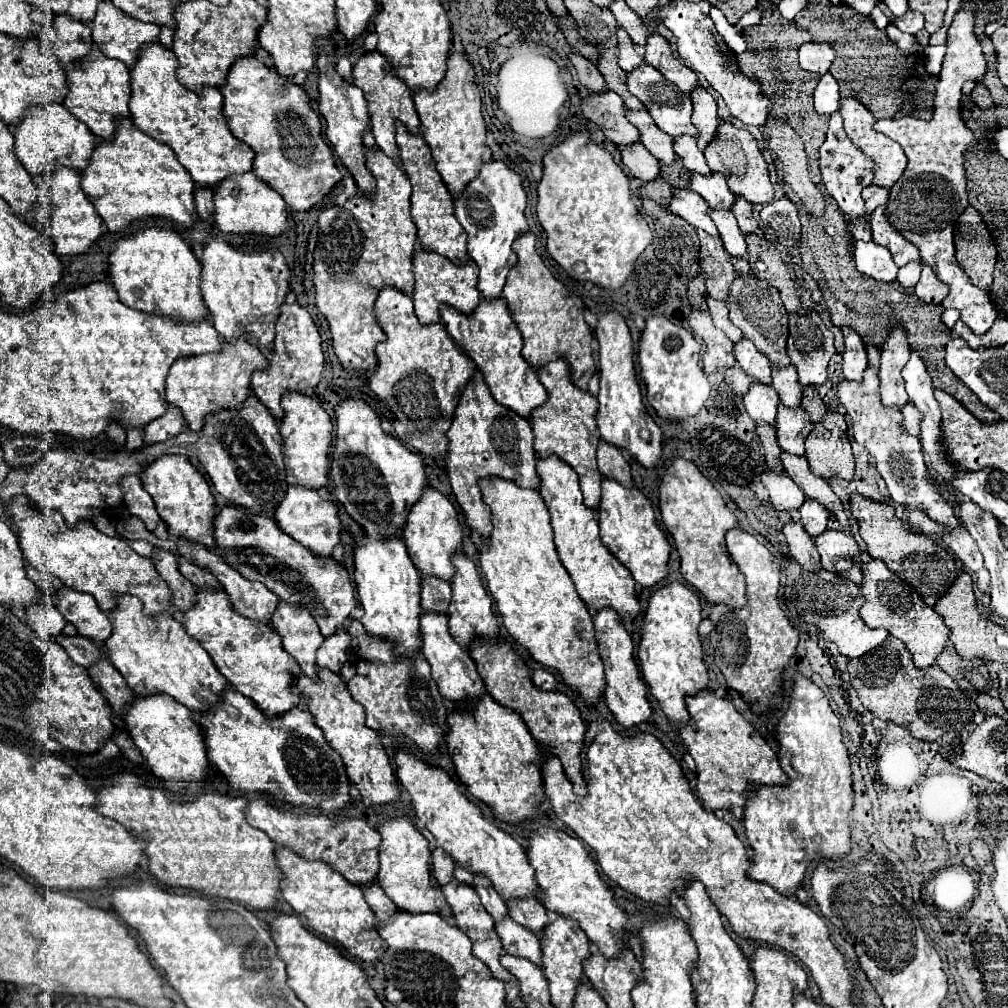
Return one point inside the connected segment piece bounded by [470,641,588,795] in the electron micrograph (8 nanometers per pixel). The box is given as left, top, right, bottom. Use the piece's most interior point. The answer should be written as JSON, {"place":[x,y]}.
{"place":[552,718]}

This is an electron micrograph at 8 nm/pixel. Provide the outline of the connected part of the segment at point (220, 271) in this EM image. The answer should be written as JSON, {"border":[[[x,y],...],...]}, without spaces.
{"border":[[[216,239],[204,247],[202,253],[202,295],[212,313],[214,329],[222,335],[226,343],[236,343],[242,335],[246,335],[248,343],[254,343],[258,349],[272,351],[274,341],[274,325],[280,315],[280,305],[288,295],[288,279],[290,269],[280,251],[246,251],[228,245],[224,239]]]}

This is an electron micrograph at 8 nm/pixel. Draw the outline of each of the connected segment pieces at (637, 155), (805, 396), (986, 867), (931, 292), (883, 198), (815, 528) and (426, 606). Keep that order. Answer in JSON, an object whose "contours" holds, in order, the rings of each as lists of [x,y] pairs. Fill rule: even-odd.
{"contours":[[[[640,143],[626,145],[620,149],[622,153],[622,163],[630,169],[630,173],[640,179],[640,181],[654,181],[660,175],[660,165],[656,157],[652,157]]],[[[804,387],[804,393],[802,393],[802,407],[806,409],[806,413],[810,415],[810,419],[816,423],[824,417],[826,413],[826,407],[816,391],[816,387]]],[[[974,839],[974,841],[970,843],[970,851],[972,851],[974,861],[978,863],[978,869],[974,869],[974,871],[984,873],[988,876],[995,874],[992,855],[990,855],[990,853],[992,853],[992,849],[990,849],[990,845],[988,845],[986,841],[982,841],[982,839]],[[972,847],[974,847],[974,849],[972,849]]],[[[930,265],[922,267],[922,277],[916,283],[916,295],[926,303],[942,303],[948,295],[948,285],[940,283],[940,279],[934,275]]],[[[870,185],[868,189],[864,189],[862,197],[864,197],[868,213],[872,213],[878,205],[884,205],[888,201],[888,193],[890,193],[890,189],[884,189],[884,187],[878,187],[878,185]]],[[[806,499],[804,505],[798,509],[802,515],[802,525],[804,529],[812,535],[818,537],[820,533],[826,531],[826,523],[828,523],[828,511],[814,499]]],[[[436,577],[422,579],[422,609],[424,611],[446,615],[450,601],[452,601],[452,589],[446,581],[440,581]]]]}

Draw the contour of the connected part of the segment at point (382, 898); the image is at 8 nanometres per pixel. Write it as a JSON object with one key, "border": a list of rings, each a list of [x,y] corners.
{"border":[[[372,881],[372,883],[368,883],[368,885],[362,885],[360,889],[362,889],[362,893],[364,893],[366,903],[372,907],[372,911],[374,911],[374,915],[376,915],[376,919],[378,919],[380,923],[388,921],[388,917],[390,917],[392,913],[396,913],[396,905],[386,897],[386,893],[382,891],[382,887],[380,887],[376,881]]]}

